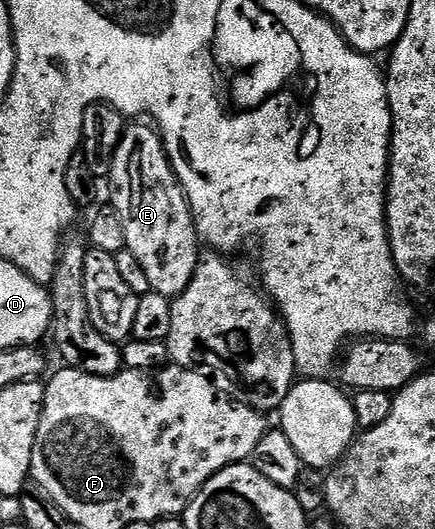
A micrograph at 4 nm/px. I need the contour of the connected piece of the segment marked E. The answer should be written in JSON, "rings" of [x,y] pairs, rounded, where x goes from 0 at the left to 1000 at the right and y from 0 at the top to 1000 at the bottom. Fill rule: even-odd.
{"rings":[[[310,229],[303,233],[310,233],[303,240],[301,234],[285,238],[283,257],[269,274],[269,289],[260,297],[260,312],[255,314],[255,327],[251,333],[251,344],[255,344],[255,382],[251,384],[269,410],[276,414],[278,427],[285,433],[285,463],[290,467],[290,474],[306,478],[306,486],[315,486],[315,493],[324,493],[324,509],[333,509],[333,516],[343,522],[343,539],[347,541],[347,548],[370,554],[379,563],[395,567],[405,558],[425,554],[425,546],[434,539],[434,531],[444,531],[444,516],[453,509],[453,501],[457,499],[462,488],[462,473],[457,474],[457,467],[462,469],[462,454],[455,440],[448,439],[448,408],[439,403],[439,389],[430,378],[430,369],[423,365],[421,353],[411,346],[411,336],[402,333],[402,323],[393,316],[393,306],[384,295],[384,284],[375,272],[375,263],[366,257],[363,246],[347,236],[336,240],[336,236],[329,234],[336,231],[329,229]]]}

